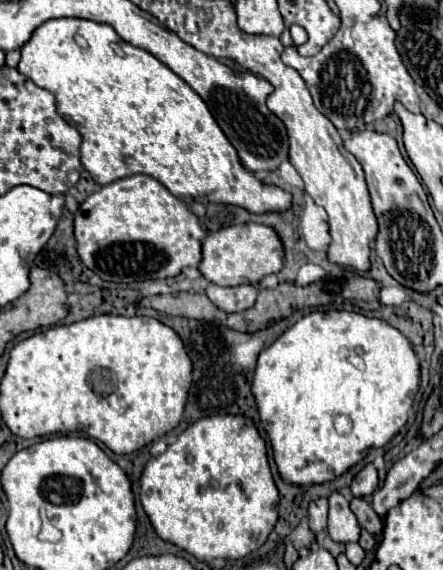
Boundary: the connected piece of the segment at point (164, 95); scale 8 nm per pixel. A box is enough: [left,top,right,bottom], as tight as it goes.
[17,17,291,213]

